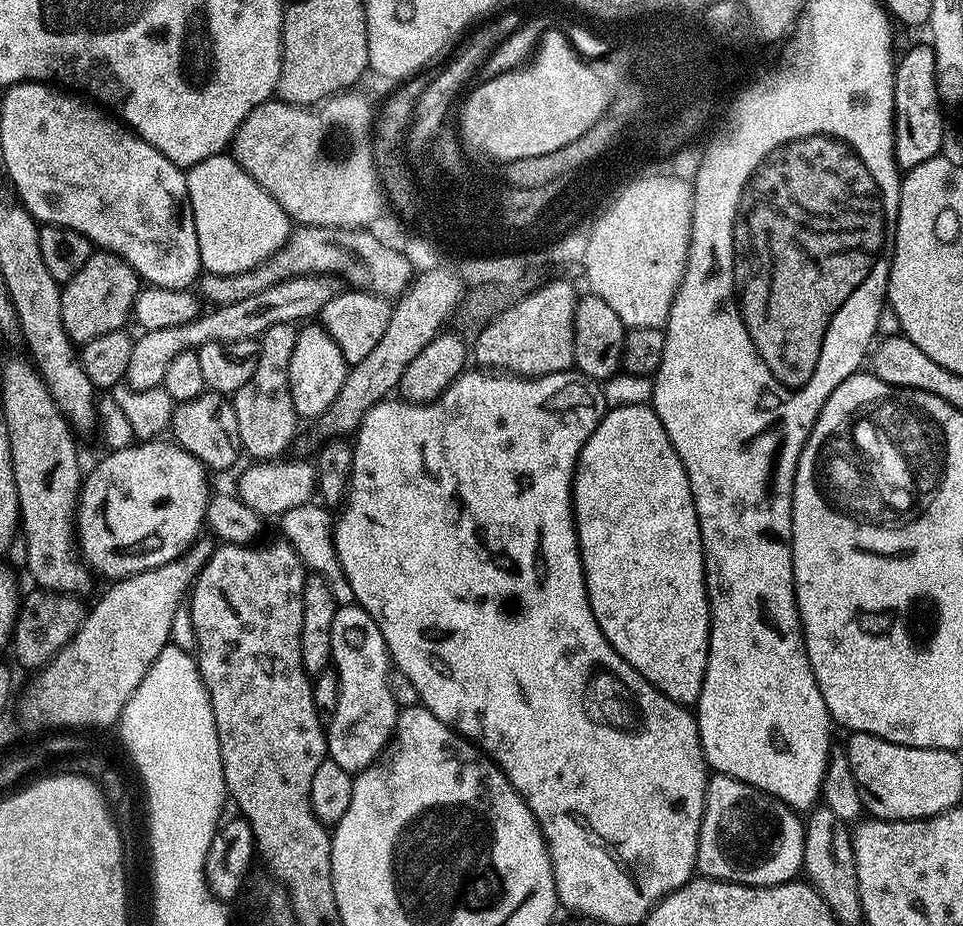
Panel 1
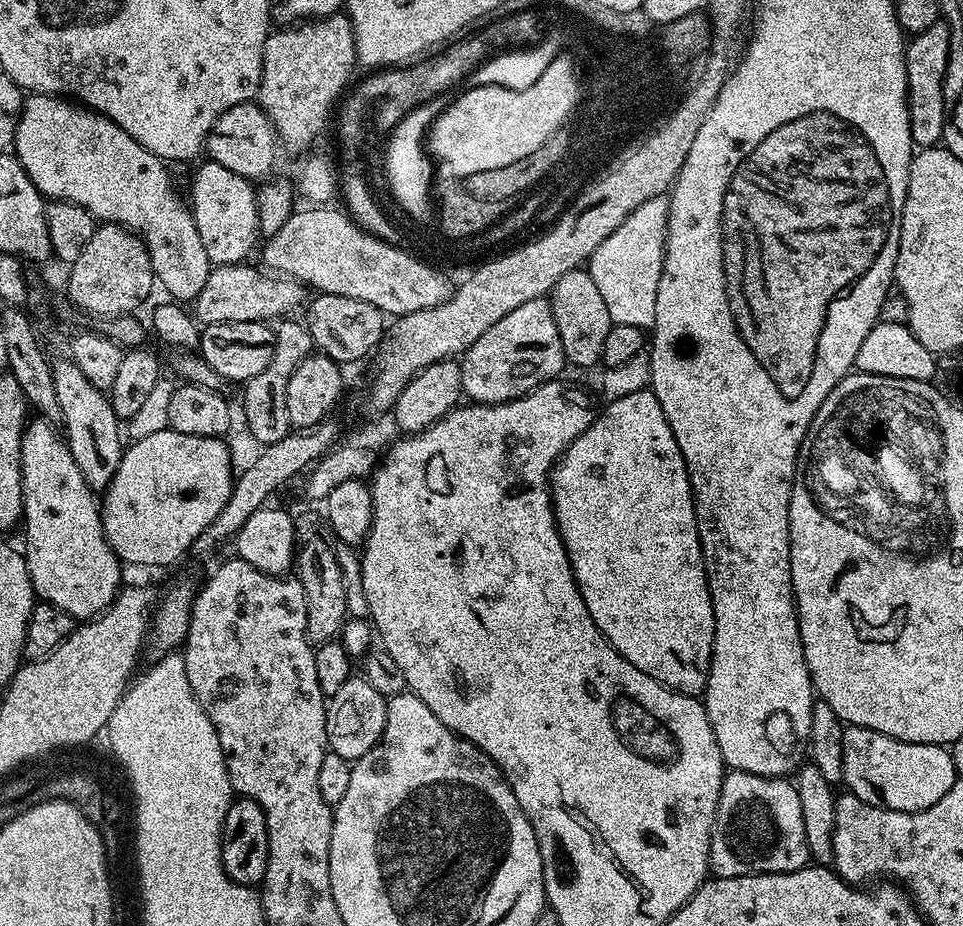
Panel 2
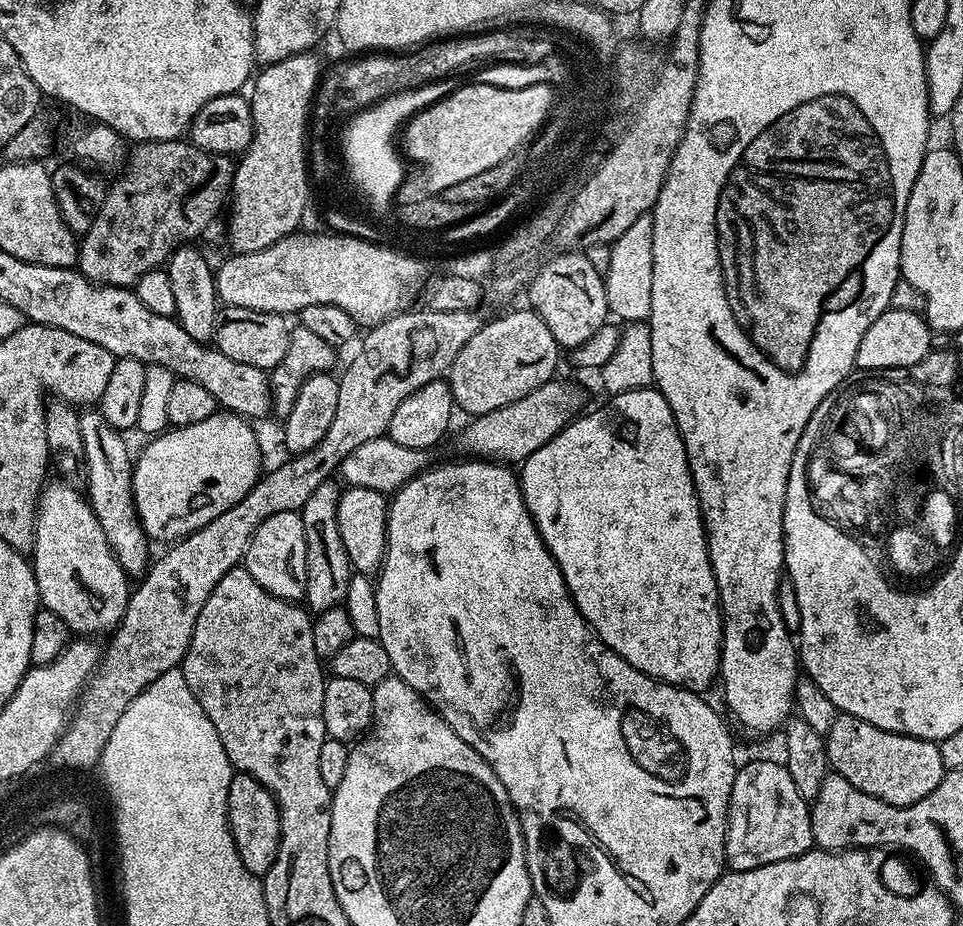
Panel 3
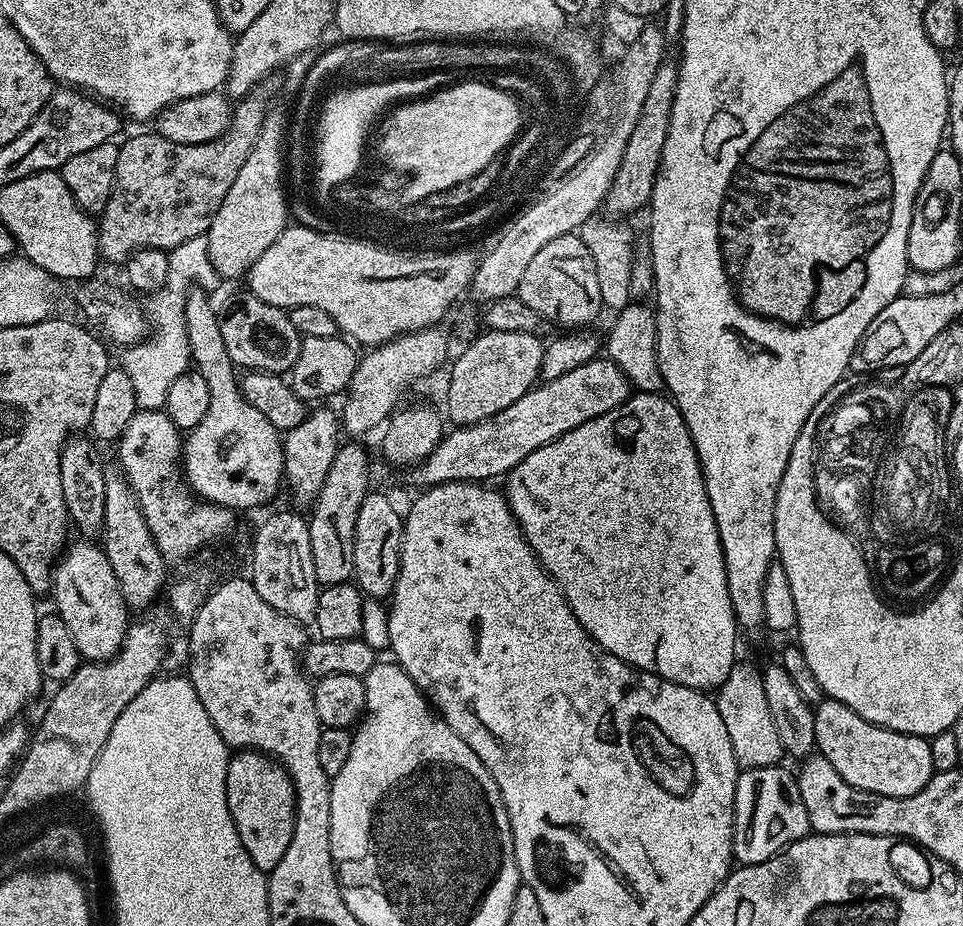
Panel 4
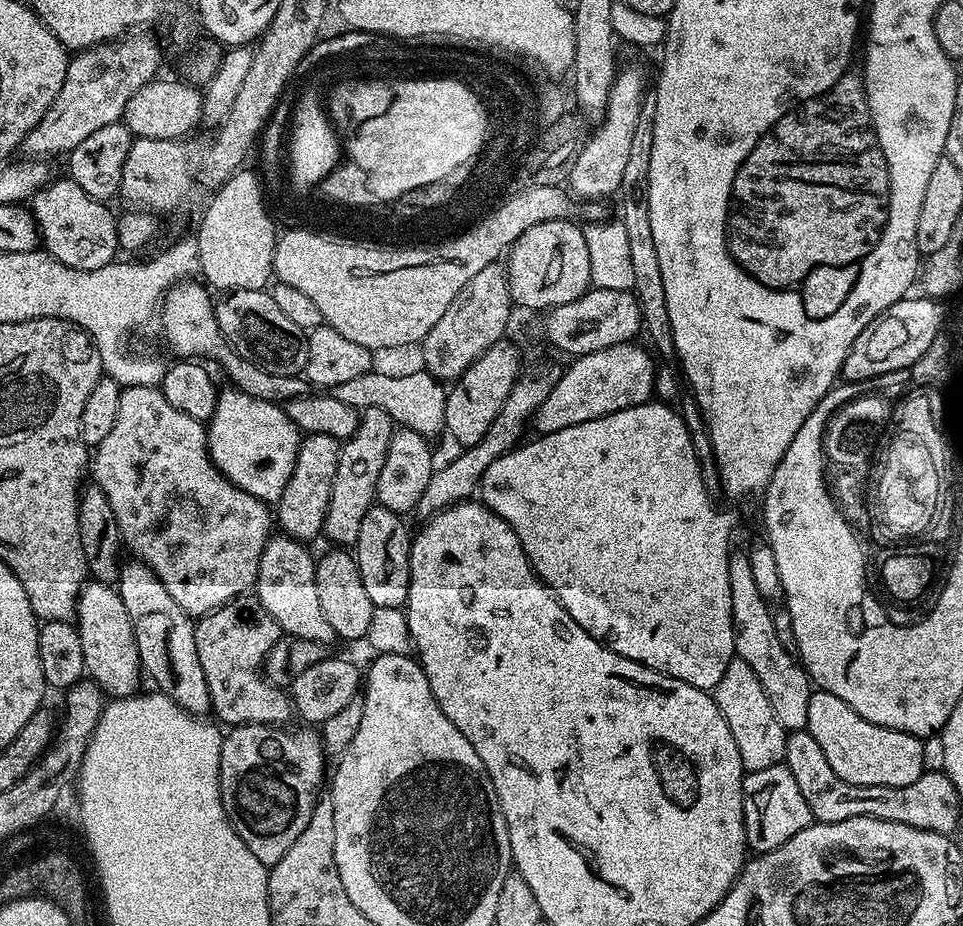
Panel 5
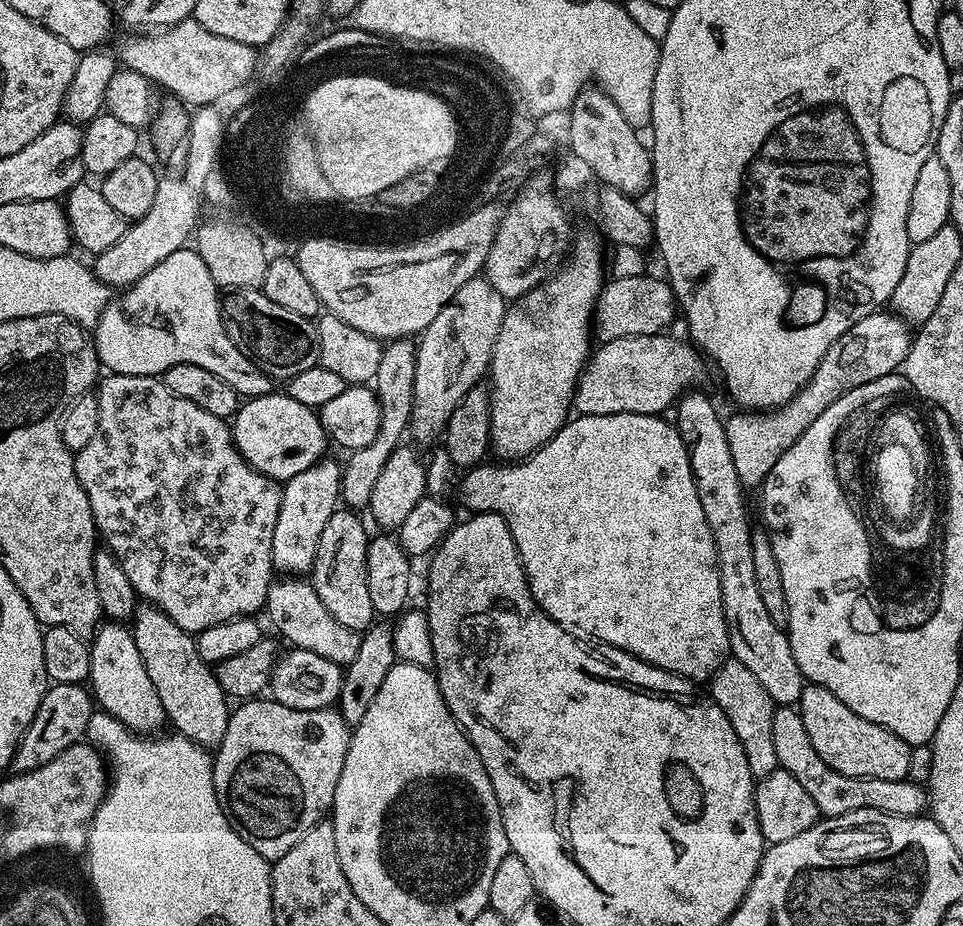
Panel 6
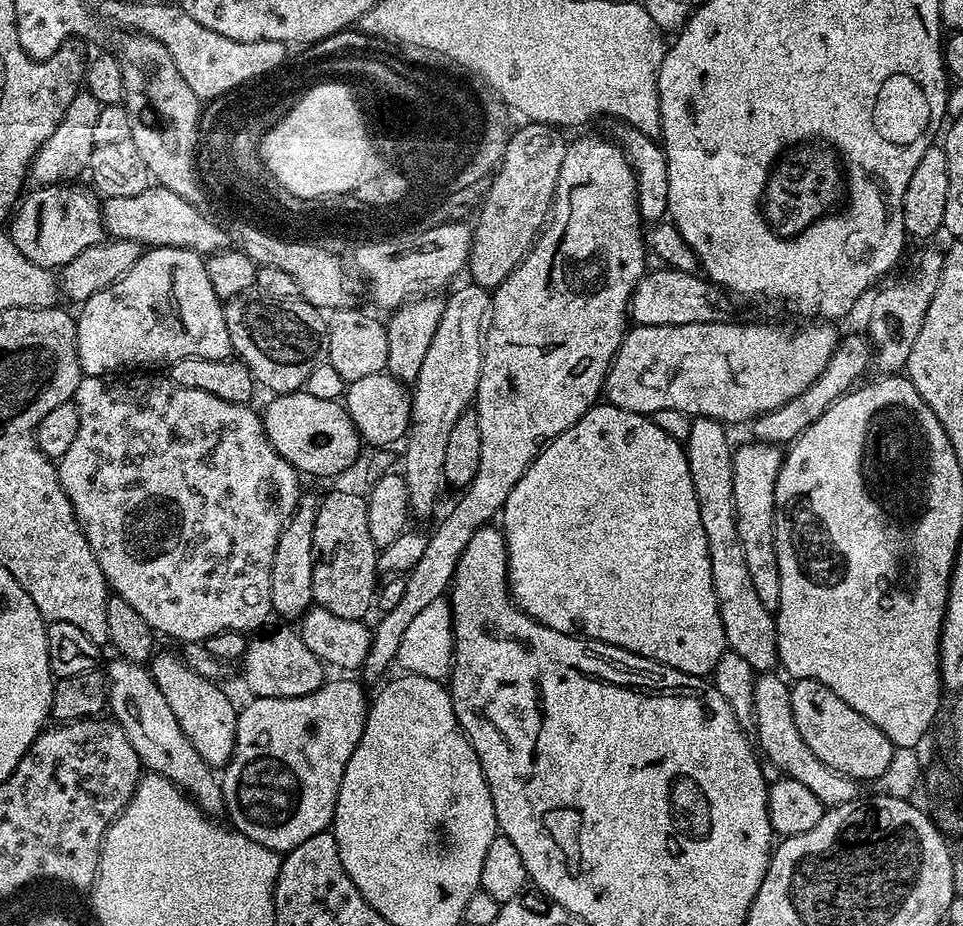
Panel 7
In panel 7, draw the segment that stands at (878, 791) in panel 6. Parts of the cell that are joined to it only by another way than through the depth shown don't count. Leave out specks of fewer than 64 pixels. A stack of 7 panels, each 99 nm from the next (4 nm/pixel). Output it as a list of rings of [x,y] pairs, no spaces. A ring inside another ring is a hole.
[[[772,672],[766,673],[765,676],[757,675],[753,686],[752,719],[754,727],[756,726],[754,740],[762,756],[764,751],[763,759],[776,766],[787,779],[802,782],[802,786],[806,786],[806,790],[813,791],[814,796],[824,804],[825,809],[837,808],[857,799],[857,781],[826,766],[826,762],[822,762],[822,758],[818,758],[818,754],[814,754],[810,746],[806,746],[802,734],[798,734],[798,726],[794,726],[794,710],[790,706],[792,690],[789,681],[783,675],[780,676],[775,676]]]

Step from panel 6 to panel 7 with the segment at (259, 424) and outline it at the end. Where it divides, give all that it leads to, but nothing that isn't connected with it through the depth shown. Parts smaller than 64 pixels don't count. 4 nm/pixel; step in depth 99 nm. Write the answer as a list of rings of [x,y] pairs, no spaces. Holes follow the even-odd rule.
[[[306,390],[285,392],[272,398],[268,409],[263,409],[264,432],[268,441],[295,466],[301,474],[336,476],[344,464],[352,464],[362,449],[362,441],[350,414],[335,400],[314,398]]]

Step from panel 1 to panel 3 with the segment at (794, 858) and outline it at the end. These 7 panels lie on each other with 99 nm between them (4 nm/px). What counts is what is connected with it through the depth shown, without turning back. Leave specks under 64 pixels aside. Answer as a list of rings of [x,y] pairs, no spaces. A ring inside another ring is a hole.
[[[779,759],[752,760],[736,769],[734,790],[728,807],[728,829],[724,858],[733,872],[754,870],[770,862],[801,856],[813,847],[809,801],[798,794],[794,778]]]

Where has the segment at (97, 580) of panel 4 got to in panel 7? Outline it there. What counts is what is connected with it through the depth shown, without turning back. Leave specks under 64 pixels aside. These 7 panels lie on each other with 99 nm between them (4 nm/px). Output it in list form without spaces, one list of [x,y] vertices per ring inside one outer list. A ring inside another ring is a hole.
[[[119,663],[106,668],[110,716],[119,722],[130,738],[130,746],[134,746],[143,767],[157,776],[168,777],[170,783],[175,784],[181,792],[190,794],[201,808],[223,809],[224,792],[220,789],[217,773],[208,767],[205,760],[200,759],[198,750],[190,746],[190,738],[182,734],[182,726],[178,726],[174,710],[170,710],[162,690],[158,690],[153,682],[151,671],[146,670],[144,664]]]

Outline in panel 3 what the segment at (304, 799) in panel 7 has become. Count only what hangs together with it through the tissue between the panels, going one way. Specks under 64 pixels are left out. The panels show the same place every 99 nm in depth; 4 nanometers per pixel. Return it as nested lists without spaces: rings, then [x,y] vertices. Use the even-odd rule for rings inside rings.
[[[236,772],[230,782],[228,825],[234,838],[234,846],[238,850],[238,858],[242,858],[242,866],[246,866],[250,874],[263,878],[270,866],[274,866],[274,858],[278,858],[280,815],[270,790],[263,788],[245,772]]]

